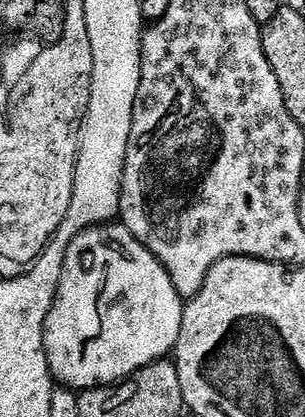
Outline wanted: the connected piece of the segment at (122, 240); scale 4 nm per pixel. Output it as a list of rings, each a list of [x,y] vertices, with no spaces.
[[[102,224],[93,226],[90,230],[84,230],[67,248],[67,256],[63,260],[63,272],[57,289],[57,299],[53,301],[53,307],[45,321],[45,355],[49,361],[49,371],[62,387],[78,392],[112,388],[124,382],[126,378],[133,377],[143,367],[162,361],[166,356],[174,353],[179,340],[179,328],[183,324],[184,311],[183,299],[177,295],[175,284],[169,273],[165,271],[165,265],[125,225]]]

